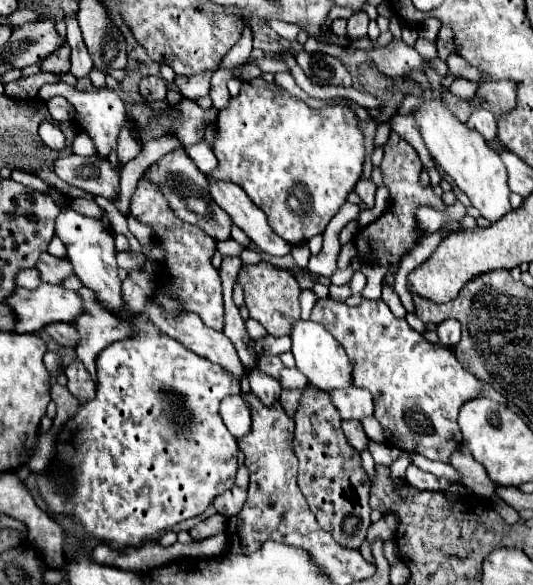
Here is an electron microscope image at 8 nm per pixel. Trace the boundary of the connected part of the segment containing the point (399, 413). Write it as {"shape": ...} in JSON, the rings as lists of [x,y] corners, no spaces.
{"shape":[[[330,297],[318,299],[310,319],[322,323],[344,347],[354,367],[354,385],[372,393],[374,417],[384,427],[386,441],[402,451],[414,451],[432,461],[448,463],[452,451],[462,443],[456,421],[460,407],[480,395],[506,403],[490,385],[474,379],[458,363],[452,349],[428,343],[404,319],[394,317],[382,299],[364,299],[358,307],[336,303]]]}

